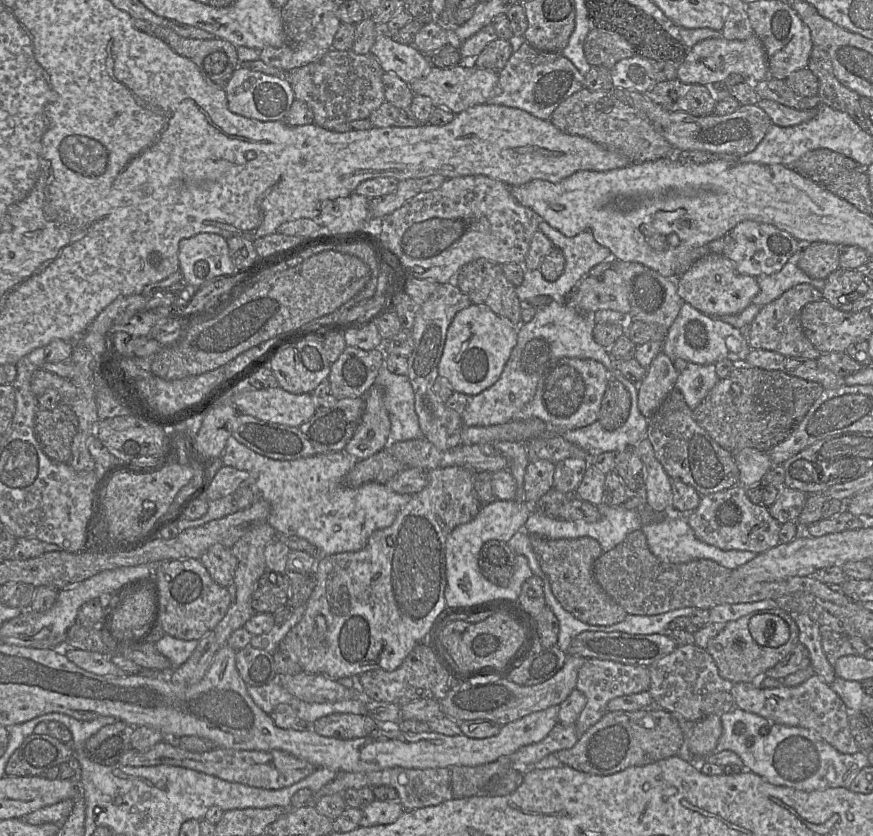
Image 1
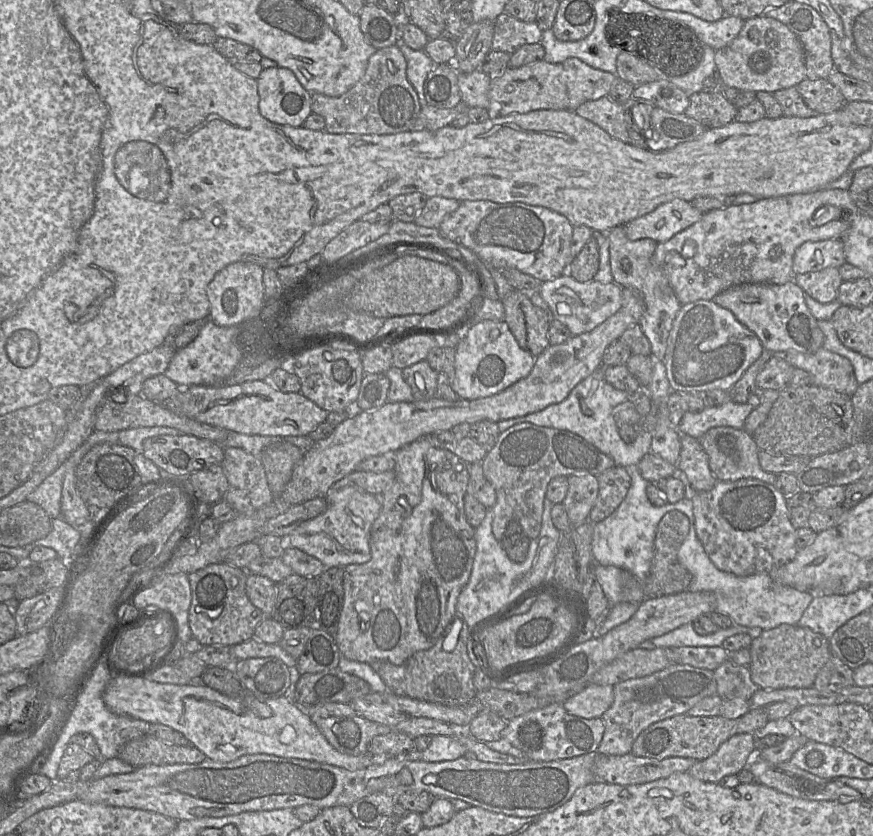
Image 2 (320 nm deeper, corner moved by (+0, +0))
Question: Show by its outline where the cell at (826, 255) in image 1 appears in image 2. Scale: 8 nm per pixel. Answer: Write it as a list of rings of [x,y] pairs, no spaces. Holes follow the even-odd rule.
[[[829,267],[815,272],[794,275],[792,281],[814,300],[829,303],[837,299],[843,279],[838,268]]]

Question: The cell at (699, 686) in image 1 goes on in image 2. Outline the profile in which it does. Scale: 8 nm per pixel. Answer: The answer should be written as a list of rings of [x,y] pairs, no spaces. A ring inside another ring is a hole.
[[[725,661],[713,671],[717,683],[716,696],[721,699],[720,716],[737,719],[750,711],[750,700],[759,690],[748,667]]]

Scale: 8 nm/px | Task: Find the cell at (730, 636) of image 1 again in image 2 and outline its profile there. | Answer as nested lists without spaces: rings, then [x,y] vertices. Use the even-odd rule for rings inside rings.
[[[789,624],[755,632],[749,651],[751,678],[761,690],[813,688],[818,672],[832,655],[829,639],[810,628]]]

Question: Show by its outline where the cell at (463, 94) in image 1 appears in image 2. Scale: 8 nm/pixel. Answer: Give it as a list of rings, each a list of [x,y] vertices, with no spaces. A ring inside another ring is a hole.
[[[540,60],[518,68],[508,67],[502,73],[492,76],[489,100],[487,110],[491,118],[541,109],[568,110],[569,98],[562,63]]]

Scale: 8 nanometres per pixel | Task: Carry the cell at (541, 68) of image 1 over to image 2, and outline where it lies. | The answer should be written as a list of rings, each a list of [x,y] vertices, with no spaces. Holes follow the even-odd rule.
[[[578,58],[566,59],[562,67],[569,98],[568,110],[572,111],[584,102],[607,96],[618,78],[616,74],[593,68]]]

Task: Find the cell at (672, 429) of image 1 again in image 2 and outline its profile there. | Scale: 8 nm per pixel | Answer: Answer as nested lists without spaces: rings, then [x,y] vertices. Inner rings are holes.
[[[729,426],[713,427],[700,437],[699,441],[708,456],[709,467],[718,481],[756,478],[774,485],[777,474],[761,468],[758,459],[758,446],[752,435],[747,433],[744,428],[733,428]]]

